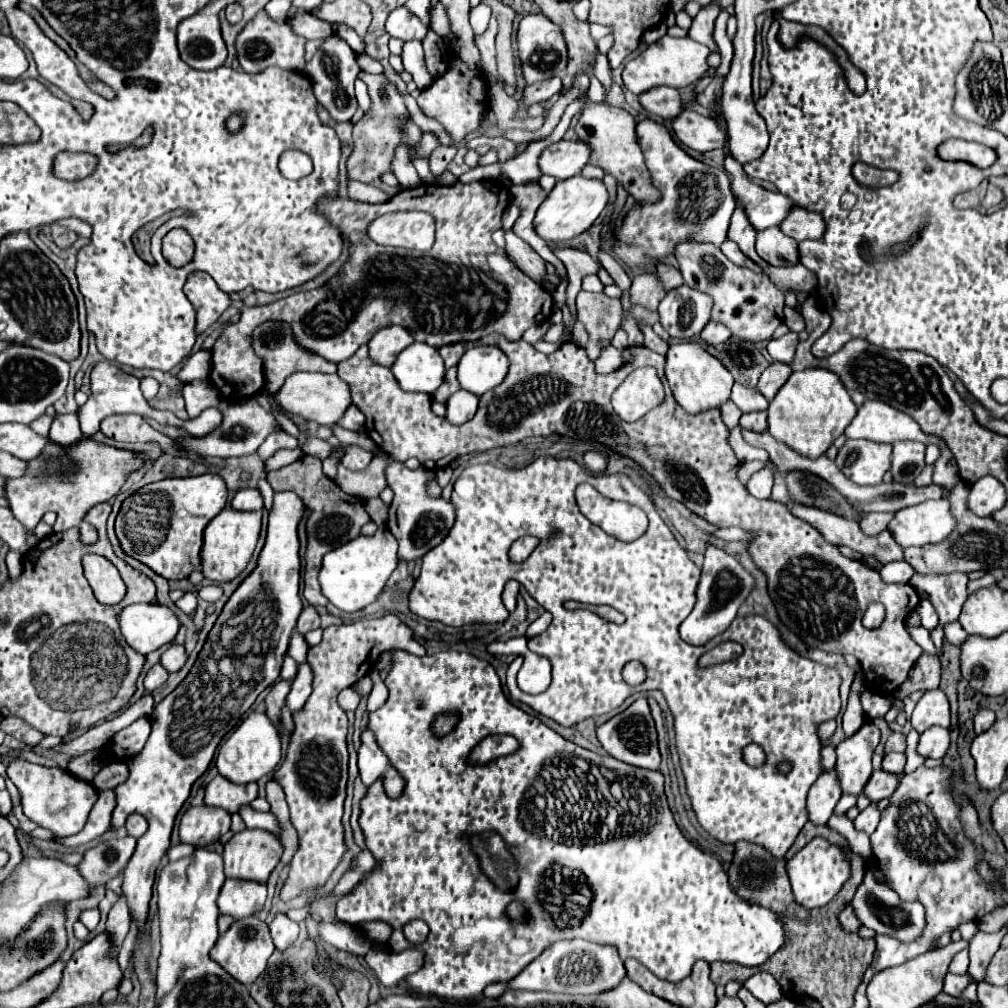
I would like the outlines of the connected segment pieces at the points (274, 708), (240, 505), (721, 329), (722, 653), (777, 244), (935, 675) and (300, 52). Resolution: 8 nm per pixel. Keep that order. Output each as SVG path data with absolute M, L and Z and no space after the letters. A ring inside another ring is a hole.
M279 681L273 685L273 689L267 695L267 715L271 717L271 721L279 727L279 715L281 715L281 707L285 703L287 693L291 691L291 681Z
M241 489L231 501L231 507L237 511L261 511L263 509L263 497L257 489Z
M709 321L705 325L705 329L701 331L701 339L707 341L709 345L719 345L719 343L727 341L729 337L731 337L731 331L723 323L715 323L715 321Z
M725 641L721 645L717 645L715 649L707 651L703 657L701 657L701 665L717 665L717 663L723 663L723 661L731 661L735 657L743 652L743 647L738 643L732 641Z
M769 227L757 233L757 255L773 267L791 267L799 263L797 241L781 233L779 227Z
M921 653L921 657L915 661L913 669L909 671L907 681L895 691L897 699L905 699L913 691L931 691L939 687L939 655Z
M259 11L239 33L237 37L237 57L247 73L259 73L271 65L291 69L291 71L303 71L305 67L305 39L295 35L289 23L279 23L271 19L265 11Z

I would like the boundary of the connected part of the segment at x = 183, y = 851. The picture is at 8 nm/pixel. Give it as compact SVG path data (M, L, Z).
M179 843L179 845L173 845L173 847L169 849L167 857L169 857L169 861L179 861L181 857L187 857L187 855L191 855L193 851L195 851L195 847L185 845L185 843Z

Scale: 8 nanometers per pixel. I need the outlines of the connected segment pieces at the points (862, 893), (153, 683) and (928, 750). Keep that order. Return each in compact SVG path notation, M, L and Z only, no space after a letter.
M867 871L865 879L863 879L861 887L857 889L851 903L853 903L853 907L857 907L857 917L861 919L861 923L865 927L871 927L871 929L875 929L877 933L883 933L883 935L891 935L891 937L901 939L905 943L915 941L925 927L923 905L917 903L917 901L913 901L913 903L903 901L891 887L877 883L877 879L873 879L873 875L869 875L869 871Z
M155 665L155 667L151 667L151 671L147 673L147 677L145 677L145 689L147 691L153 691L153 689L157 689L157 687L161 687L165 681L167 681L167 677L169 677L169 671L163 667L163 665Z
M929 727L927 731L921 733L921 741L917 751L923 757L931 759L943 759L949 749L949 731L943 727Z

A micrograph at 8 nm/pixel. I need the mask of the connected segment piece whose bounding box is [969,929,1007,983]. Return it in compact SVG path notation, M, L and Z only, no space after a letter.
M1001 929L997 933L977 933L971 941L969 941L969 957L971 957L971 965L969 965L969 975L981 983L985 979L985 969L991 961L991 957L995 955L995 951L1001 945L1003 935L1007 933L1007 929Z

